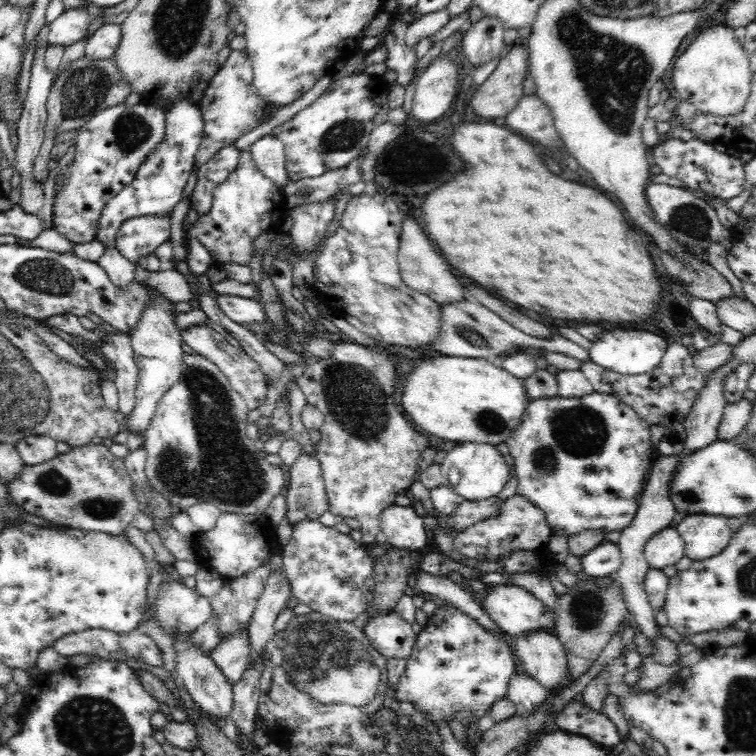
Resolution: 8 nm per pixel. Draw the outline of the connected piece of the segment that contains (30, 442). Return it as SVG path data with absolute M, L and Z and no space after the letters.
M26 435L15 448L23 465L43 464L57 456L55 440L48 435Z

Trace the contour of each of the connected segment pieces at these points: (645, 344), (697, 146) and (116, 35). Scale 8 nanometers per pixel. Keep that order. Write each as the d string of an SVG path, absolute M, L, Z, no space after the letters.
M618 328L611 331L603 331L596 342L593 342L589 355L592 362L602 365L607 369L616 371L621 375L639 375L656 368L667 349L667 340L651 331L642 329Z
M671 134L663 144L654 147L652 158L666 176L681 180L690 189L702 190L706 196L724 200L736 198L751 186L746 180L744 162L727 153L720 153L698 139Z
M104 23L86 42L84 56L90 60L110 59L116 53L120 40L120 26Z

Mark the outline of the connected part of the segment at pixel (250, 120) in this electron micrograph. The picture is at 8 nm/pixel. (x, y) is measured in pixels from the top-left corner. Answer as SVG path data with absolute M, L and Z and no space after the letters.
M246 48L243 50L232 49L228 58L222 66L219 66L204 90L197 108L203 119L204 132L202 132L202 140L200 140L198 150L194 154L192 171L195 172L218 152L218 148L230 146L237 138L254 130L254 128L258 128L267 119L270 119L275 109L270 106L270 103L266 103L256 95L253 85L252 61L249 59Z

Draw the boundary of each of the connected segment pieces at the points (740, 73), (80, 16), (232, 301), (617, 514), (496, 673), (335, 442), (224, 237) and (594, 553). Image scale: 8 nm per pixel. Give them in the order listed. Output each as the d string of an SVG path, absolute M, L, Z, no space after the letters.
M726 24L700 30L674 62L671 77L674 92L678 92L682 101L690 102L700 112L713 116L737 116L749 96L749 56L734 31Z
M65 9L54 22L50 24L48 44L71 46L81 40L90 25L91 17L86 9Z
M220 295L217 298L218 306L222 312L238 324L262 324L266 320L264 307L256 299L235 295Z
M592 391L586 396L566 398L560 395L552 396L552 398L539 398L530 400L520 416L520 424L514 426L514 430L510 432L505 443L510 448L510 456L514 458L514 465L516 466L516 472L514 472L516 478L518 478L518 494L522 497L526 497L528 501L532 502L534 507L540 508L540 511L546 516L546 521L550 526L553 535L572 536L581 530L603 530L604 533L608 533L613 530L621 530L634 519L636 510L639 508L636 500L641 492L641 485L645 478L645 473L651 469L651 438L650 438L650 425L638 416L638 413L634 411L630 405L622 402L618 397L611 394L599 393Z
M443 602L416 634L395 696L398 701L416 702L431 723L456 718L474 724L490 711L496 700L507 696L508 680L514 670L513 651L503 634L484 628L457 606Z
M336 340L326 358L306 364L297 382L307 402L321 410L325 418L319 428L320 440L315 443L315 458L322 472L328 509L338 519L346 517L357 520L364 544L372 545L381 534L380 514L395 505L397 496L408 491L416 474L417 460L428 448L426 438L412 428L412 424L396 408L396 366L374 348Z
M245 149L240 153L239 163L228 178L213 188L210 210L200 214L199 219L189 225L187 235L196 238L206 248L216 267L228 263L248 266L255 256L254 238L263 232L280 231L288 210L283 191L256 168L251 152Z
M602 540L580 558L586 574L593 577L605 577L618 570L621 564L621 550L616 542Z

